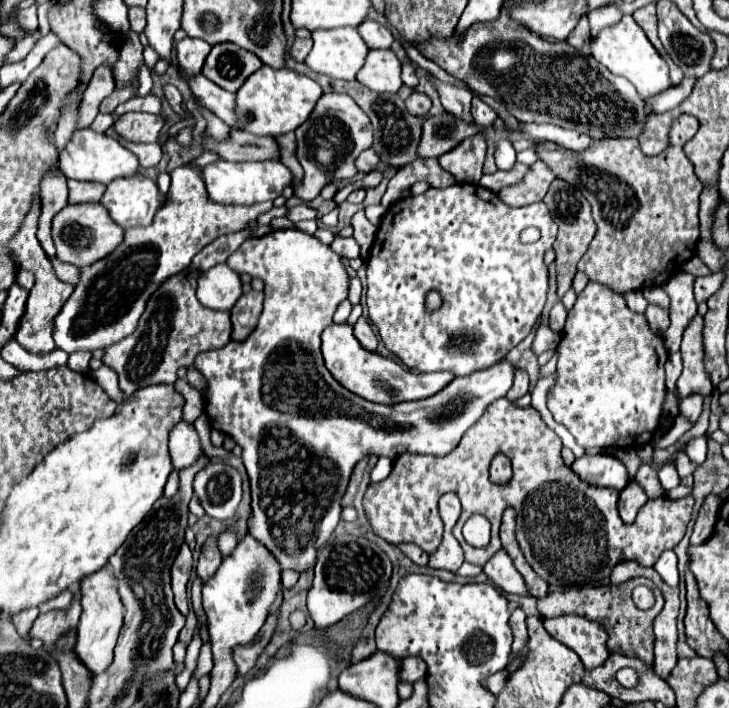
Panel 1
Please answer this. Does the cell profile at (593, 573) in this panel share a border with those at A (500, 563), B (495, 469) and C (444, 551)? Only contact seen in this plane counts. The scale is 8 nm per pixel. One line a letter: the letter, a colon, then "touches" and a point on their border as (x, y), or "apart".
A: touches (491, 557)
B: touches (510, 465)
C: touches (460, 545)

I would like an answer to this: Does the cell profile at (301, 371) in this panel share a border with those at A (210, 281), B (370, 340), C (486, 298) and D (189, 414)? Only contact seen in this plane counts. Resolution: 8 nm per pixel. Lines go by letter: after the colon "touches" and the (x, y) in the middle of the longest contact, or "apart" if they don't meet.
A: touches (232, 268)
B: apart
C: touches (480, 369)
D: touches (204, 402)

